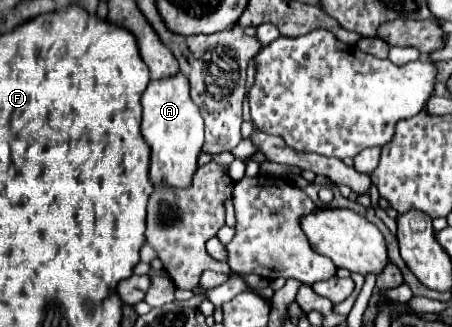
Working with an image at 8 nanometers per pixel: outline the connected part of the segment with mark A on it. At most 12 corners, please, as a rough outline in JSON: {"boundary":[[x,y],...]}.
{"boundary":[[188,81],[150,83],[142,137],[152,185],[190,187],[204,123]]}

